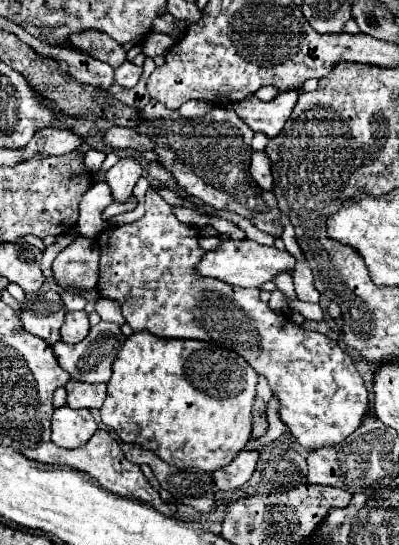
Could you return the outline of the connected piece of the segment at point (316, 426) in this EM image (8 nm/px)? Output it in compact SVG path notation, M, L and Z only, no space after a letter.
M154 188L148 190L146 214L140 220L122 226L110 226L96 238L100 250L98 294L120 304L126 324L134 332L148 330L160 338L204 340L234 350L260 376L268 380L280 404L280 420L304 448L314 450L336 446L338 442L342 442L362 424L362 418L368 410L368 392L352 358L340 348L336 340L302 328L282 312L274 312L260 300L260 290L246 290L240 286L230 286L216 278L202 276L196 266L204 258L206 250L198 244L198 240L200 230L196 226L182 224L172 214L170 204L166 204Z

